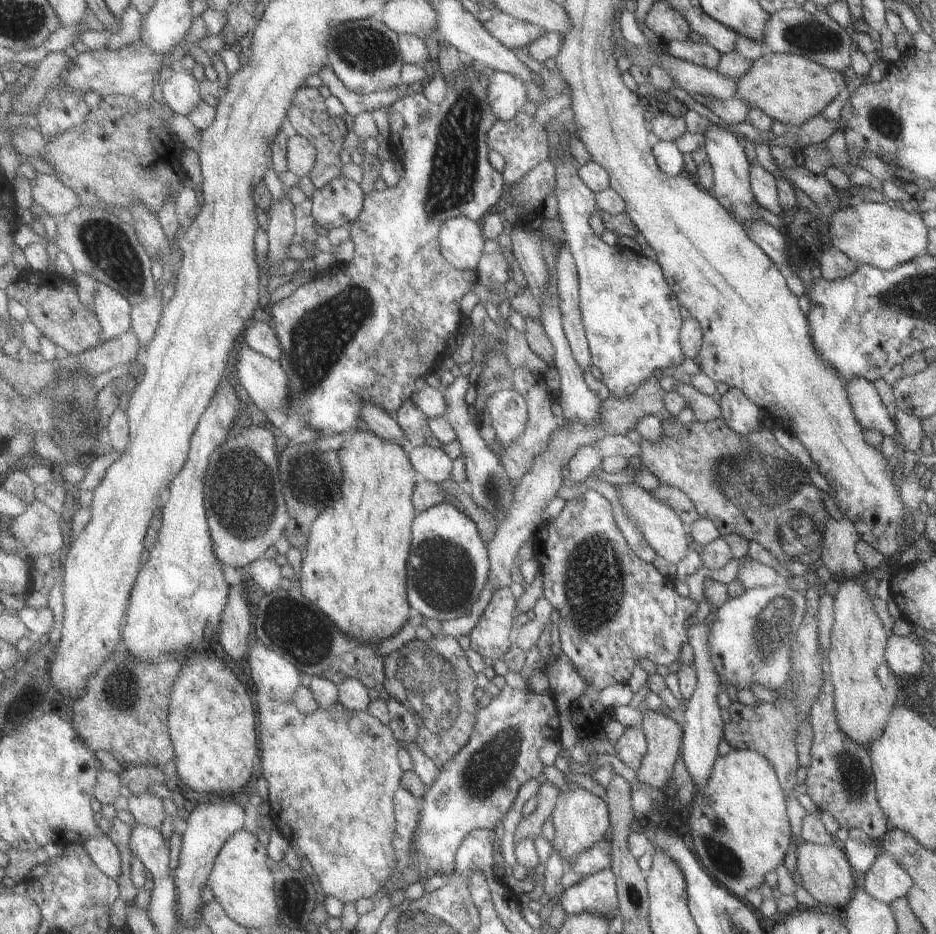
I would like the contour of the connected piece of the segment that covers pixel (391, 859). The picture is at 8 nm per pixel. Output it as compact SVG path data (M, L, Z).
M267 699L259 703L257 712L262 774L268 783L269 816L275 821L275 827L289 844L300 848L306 856L313 873L321 879L325 895L343 903L378 897L397 862L392 847L396 831L395 796L406 773L400 760L400 744L392 728L369 711L352 711L340 702L305 714L293 703Z

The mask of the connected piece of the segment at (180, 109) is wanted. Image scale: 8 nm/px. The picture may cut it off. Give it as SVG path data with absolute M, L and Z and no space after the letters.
M178 63L174 64L172 69L173 73L161 86L164 101L176 114L187 117L202 101L200 82L195 80L193 74L179 67Z

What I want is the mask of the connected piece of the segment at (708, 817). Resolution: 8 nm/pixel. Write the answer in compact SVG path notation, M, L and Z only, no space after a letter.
M729 749L715 763L713 776L706 785L697 787L694 802L689 808L688 824L694 852L703 867L735 896L743 898L749 888L757 888L763 882L765 872L775 870L785 852L792 850L793 838L785 816L785 798L780 783L775 780L775 769L763 755L749 749Z

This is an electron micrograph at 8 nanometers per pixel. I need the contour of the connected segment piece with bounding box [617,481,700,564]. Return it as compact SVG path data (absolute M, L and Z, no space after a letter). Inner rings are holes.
M636 481L633 484L617 486L617 488L621 495L621 503L628 512L629 520L635 522L655 554L662 556L668 562L677 564L692 551L700 550L690 531L690 526L686 525L671 507L657 500L646 485Z

